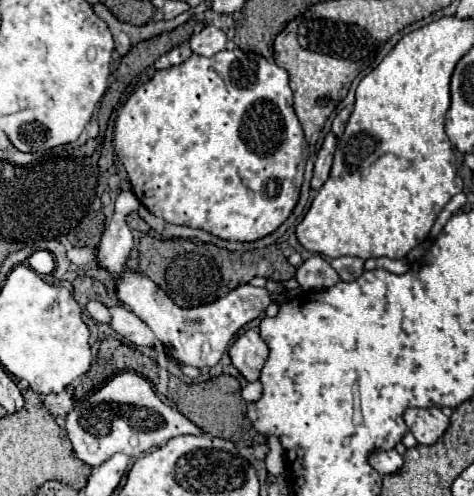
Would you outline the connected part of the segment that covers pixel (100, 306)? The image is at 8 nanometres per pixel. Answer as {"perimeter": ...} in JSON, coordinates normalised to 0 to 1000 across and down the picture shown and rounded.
{"perimeter":[[[190,607],[186,615],[181,615],[181,627],[186,627],[186,635],[194,639],[194,643],[203,643],[207,651],[232,651],[232,623],[219,615],[219,611],[211,611],[211,607]]]}

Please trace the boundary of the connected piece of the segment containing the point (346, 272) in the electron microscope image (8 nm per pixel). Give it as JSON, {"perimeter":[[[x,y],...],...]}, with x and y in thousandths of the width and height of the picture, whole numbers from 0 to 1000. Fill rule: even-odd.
{"perimeter":[[[709,518],[696,526],[696,534],[713,546],[722,567],[743,567],[768,550],[768,526],[755,518]]]}

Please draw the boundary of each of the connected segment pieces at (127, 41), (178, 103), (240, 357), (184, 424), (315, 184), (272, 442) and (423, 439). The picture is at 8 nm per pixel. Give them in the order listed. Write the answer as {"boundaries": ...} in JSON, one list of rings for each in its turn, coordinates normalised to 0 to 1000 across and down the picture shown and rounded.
{"boundaries":[[[[430,2],[430,6],[405,14],[405,18],[399,18],[363,40],[316,42],[312,50],[300,50],[300,54],[287,54],[287,50],[249,42],[249,38],[228,22],[228,14],[215,10],[215,6],[198,6],[194,14],[198,14],[198,26],[232,54],[232,63],[236,63],[236,71],[241,71],[241,83],[245,83],[245,103],[249,103],[253,111],[266,111],[278,91],[287,91],[287,87],[295,87],[295,83],[308,83],[308,79],[316,79],[316,75],[325,75],[325,71],[363,63],[363,58],[371,58],[371,54],[403,38],[414,26],[435,22],[435,18],[443,14],[443,2]]],[[[473,99],[447,115],[405,111],[291,175],[245,236],[241,304],[270,349],[283,393],[321,433],[367,454],[430,462],[477,486],[553,482],[608,442],[654,313],[616,216],[603,139],[506,99]]],[[[523,663],[494,688],[494,696],[481,704],[481,716],[489,724],[489,736],[515,756],[519,768],[540,768],[549,744],[561,732],[565,700],[544,675],[544,667]]],[[[283,748],[241,756],[211,788],[186,796],[177,813],[160,813],[156,829],[139,841],[139,869],[160,921],[190,942],[211,942],[241,913],[266,913],[270,921],[287,925],[363,881],[397,873],[426,877],[426,869],[376,825],[342,813],[321,776]]],[[[692,268],[684,276],[679,300],[671,304],[671,317],[662,325],[662,357],[658,357],[658,381],[675,381],[684,373],[684,365],[696,353],[696,337],[700,337],[700,317],[705,317],[705,300],[709,300],[709,276],[700,268]]],[[[570,881],[565,897],[570,897],[570,909],[561,917],[561,950],[570,958],[586,962],[599,950],[599,905],[582,881]]],[[[928,821],[907,825],[861,825],[852,833],[857,857],[865,873],[878,881],[886,897],[916,897],[941,869],[949,845],[937,837]]]]}

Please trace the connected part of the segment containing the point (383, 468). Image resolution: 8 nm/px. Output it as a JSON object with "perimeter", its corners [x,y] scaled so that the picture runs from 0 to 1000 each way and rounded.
{"perimeter":[[[823,905],[823,909],[806,909],[806,913],[789,913],[781,921],[781,938],[802,958],[823,958],[823,954],[835,954],[848,942],[848,921],[835,905]]]}

